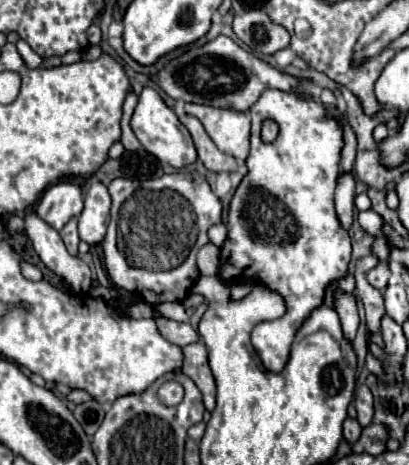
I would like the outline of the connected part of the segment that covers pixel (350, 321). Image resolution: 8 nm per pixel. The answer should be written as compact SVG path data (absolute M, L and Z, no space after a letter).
M336 294L336 312L340 316L340 324L342 324L342 332L344 332L344 338L348 342L354 342L354 336L356 336L356 330L358 330L358 324L360 324L360 318L358 318L358 308L356 308L356 300L352 294Z

